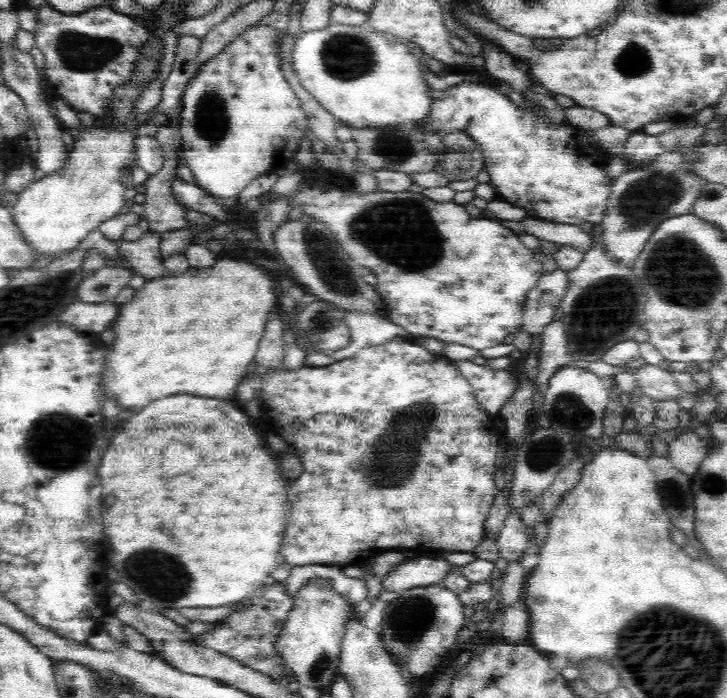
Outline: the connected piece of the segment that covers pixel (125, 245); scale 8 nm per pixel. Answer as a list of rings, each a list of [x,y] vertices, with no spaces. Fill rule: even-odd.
[[[148,233],[135,241],[118,239],[119,254],[130,263],[139,281],[165,277],[168,273],[160,254],[160,233]]]

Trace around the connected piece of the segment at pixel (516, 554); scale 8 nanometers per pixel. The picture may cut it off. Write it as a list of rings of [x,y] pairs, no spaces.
[[[511,510],[500,534],[498,534],[498,538],[496,538],[496,545],[504,560],[514,562],[525,554],[526,548],[529,546],[526,527],[519,510]]]

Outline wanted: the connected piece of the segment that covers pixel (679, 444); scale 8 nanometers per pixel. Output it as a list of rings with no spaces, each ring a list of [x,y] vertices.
[[[683,430],[669,442],[668,457],[674,468],[692,478],[708,454],[708,443],[694,431]]]

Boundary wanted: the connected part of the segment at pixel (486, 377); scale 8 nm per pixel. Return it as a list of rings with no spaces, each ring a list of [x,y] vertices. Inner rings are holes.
[[[450,360],[450,363],[468,378],[475,398],[484,411],[496,419],[518,388],[516,374],[509,368],[494,371],[470,360]]]

